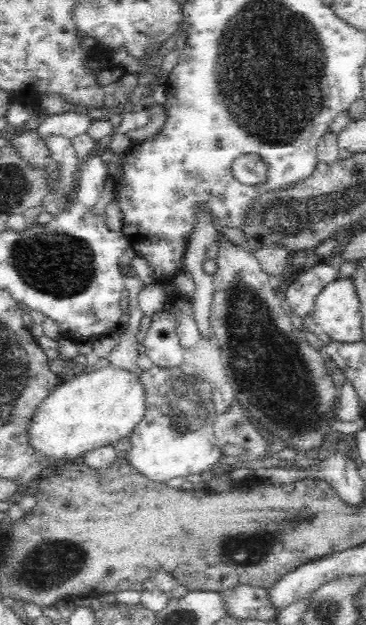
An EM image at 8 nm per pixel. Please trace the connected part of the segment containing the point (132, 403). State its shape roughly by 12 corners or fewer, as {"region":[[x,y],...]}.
{"region":[[138,372],[68,376],[30,444],[59,463],[130,436],[146,416]]}

